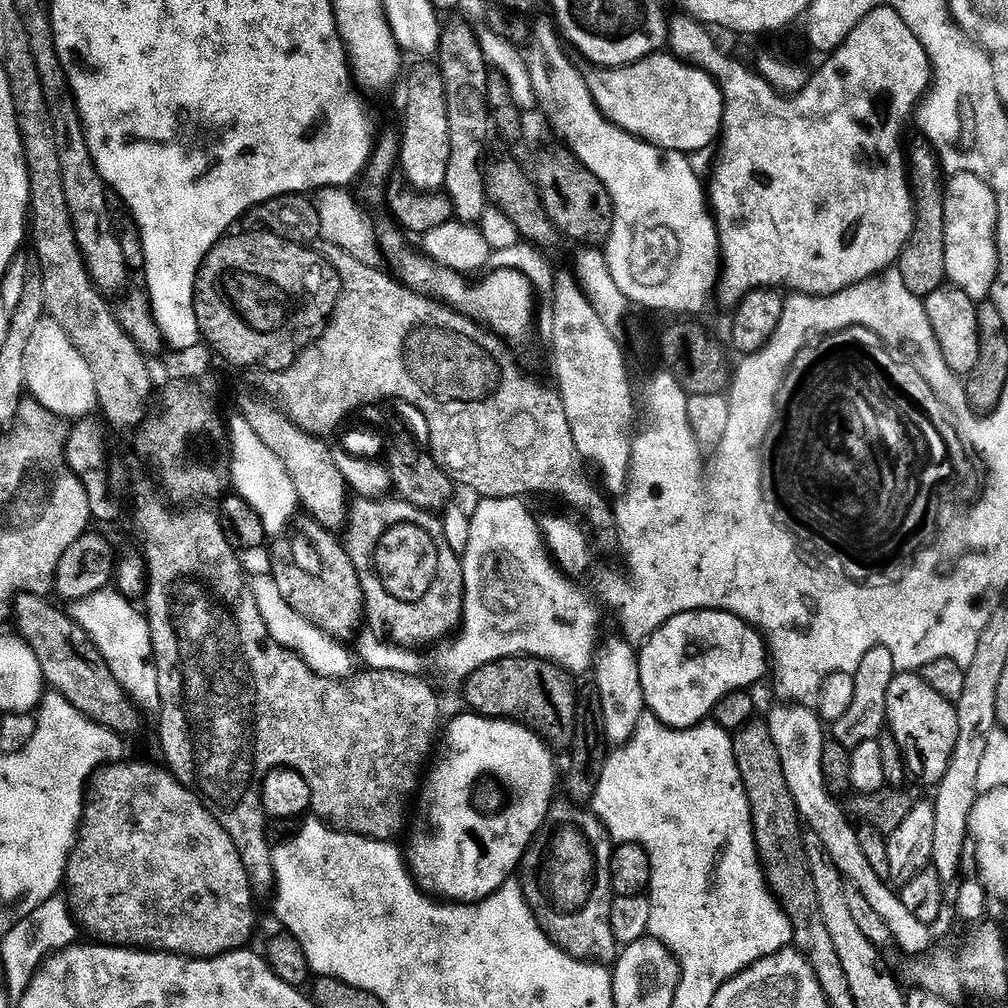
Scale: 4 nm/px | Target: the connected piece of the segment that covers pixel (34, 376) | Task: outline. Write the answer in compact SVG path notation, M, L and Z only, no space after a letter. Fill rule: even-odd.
M52 326L45 336L39 337L40 345L31 353L30 396L68 422L88 416L102 404L102 389L96 372L88 359L77 350L74 342L58 326Z

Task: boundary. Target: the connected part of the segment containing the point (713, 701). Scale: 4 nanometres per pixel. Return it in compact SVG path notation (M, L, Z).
M683 612L662 625L639 649L641 682L646 707L664 725L682 730L705 723L721 701L735 692L747 691L768 672L768 642L765 635L732 612Z

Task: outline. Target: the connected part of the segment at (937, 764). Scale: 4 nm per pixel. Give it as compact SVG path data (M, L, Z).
M897 674L893 678L893 684L888 692L888 719L887 727L892 728L896 735L896 742L900 746L907 766L913 773L920 775L920 780L924 784L938 786L943 782L944 775L947 774L948 767L955 754L956 743L959 740L959 714L957 705L951 700L942 698L938 690L930 690L930 686L920 674Z

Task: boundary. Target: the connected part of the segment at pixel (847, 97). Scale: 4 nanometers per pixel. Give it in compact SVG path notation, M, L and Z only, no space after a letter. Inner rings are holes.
M876 8L867 18L867 23L872 24L872 28L876 32L864 32L865 30L857 30L848 35L848 40L840 48L837 48L835 52L831 53L827 57L828 60L820 68L820 73L817 71L813 75L812 81L802 91L795 94L781 94L775 86L771 85L765 77L760 75L749 63L746 63L743 59L736 58L736 68L740 68L740 72L744 72L744 108L740 108L740 112L736 112L736 104L740 104L740 96L736 96L736 92L727 92L726 96L728 103L725 113L725 127L724 127L724 139L722 144L727 147L726 153L723 154L720 166L716 170L716 176L710 180L710 204L712 207L713 215L720 231L720 237L722 239L722 258L726 260L726 266L724 262L724 282L732 286L732 290L737 296L743 296L747 292L752 292L756 288L774 288L777 290L791 290L793 293L804 293L807 296L830 296L836 292L842 292L847 288L854 288L856 285L862 283L860 276L865 276L867 280L871 279L868 272L872 274L872 268L877 268L879 273L884 272L885 269L891 269L893 265L897 263L897 260L901 257L903 248L909 243L909 237L907 235L908 226L912 222L917 222L917 215L911 214L908 206L908 199L913 196L896 196L896 206L892 202L892 210L882 210L880 202L874 202L878 198L878 194L886 192L890 194L892 188L896 192L902 192L902 188L910 187L910 172L909 169L904 169L904 152L900 148L896 148L900 144L900 134L898 131L890 128L889 126L889 114L898 114L904 107L912 107L919 105L922 100L925 99L926 93L930 88L930 81L933 79L933 64L928 59L927 50L924 48L924 44L916 36L915 30L909 26L904 20L904 16L901 12L896 11L894 8ZM853 60L856 64L864 64L864 69L861 72L856 72L852 76L852 80L848 80L848 75L852 72ZM866 196L872 196L870 200L872 202L866 202L862 200ZM862 216L860 220L860 238L856 244L852 242L844 242L844 232L846 228L858 218ZM874 218L878 218L876 222L880 224L878 226L878 232L876 232L876 226L874 224L868 224L870 220L874 222ZM862 236L864 240L870 236L872 240L870 242L876 242L874 238L878 236L878 242L880 238L886 238L886 242L896 242L892 246L886 246L886 248L894 248L894 250L886 250L886 254L872 254L872 250L868 250L868 246L864 246L866 254L862 256Z

